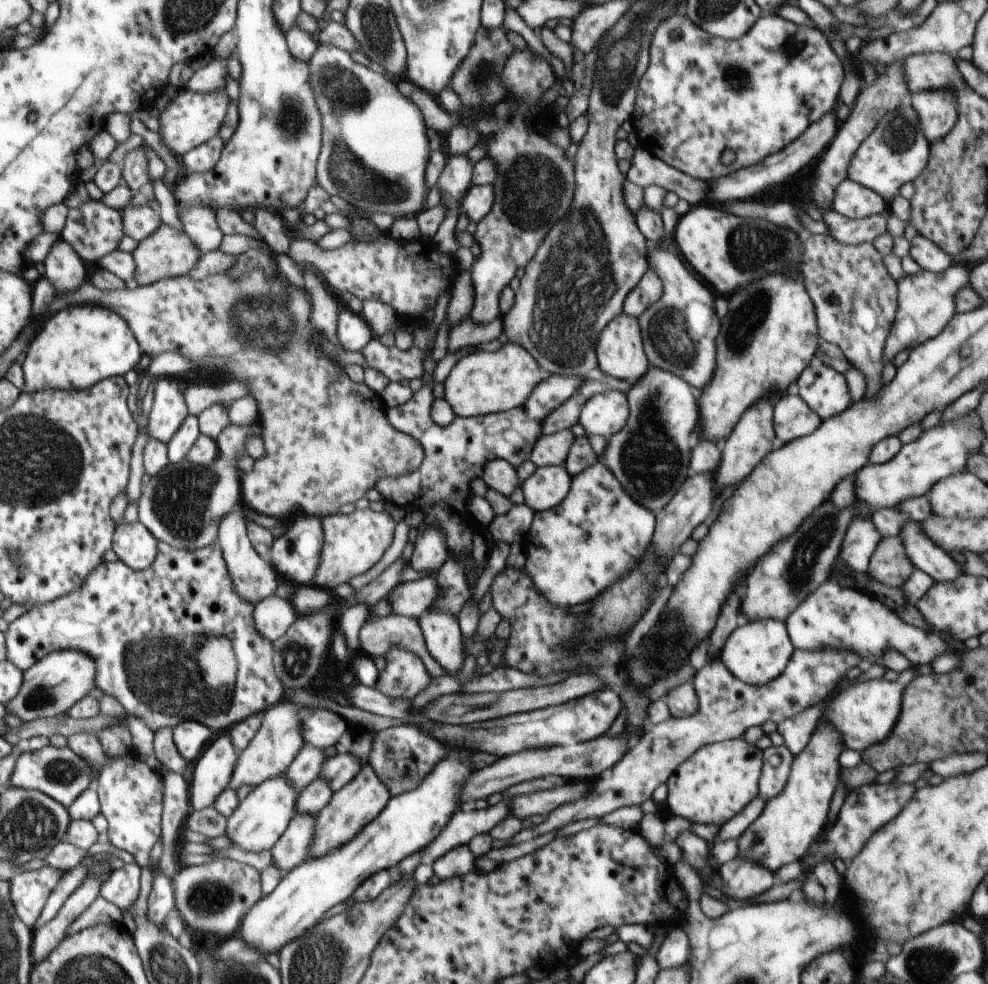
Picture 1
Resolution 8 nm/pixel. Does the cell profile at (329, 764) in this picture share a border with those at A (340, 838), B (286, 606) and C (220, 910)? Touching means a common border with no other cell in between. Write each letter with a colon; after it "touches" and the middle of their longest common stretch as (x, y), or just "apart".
A: touches (349, 781)
B: apart
C: apart

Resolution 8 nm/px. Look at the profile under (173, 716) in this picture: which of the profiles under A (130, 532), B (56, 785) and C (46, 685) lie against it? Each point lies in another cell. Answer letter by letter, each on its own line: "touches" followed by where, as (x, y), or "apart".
A: touches (143, 569)
B: apart
C: touches (69, 649)

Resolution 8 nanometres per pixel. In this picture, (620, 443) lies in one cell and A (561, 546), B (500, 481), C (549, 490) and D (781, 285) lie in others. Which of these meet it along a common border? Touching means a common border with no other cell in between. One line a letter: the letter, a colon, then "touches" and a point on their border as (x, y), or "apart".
A: touches (625, 490)
B: apart
C: apart
D: touches (698, 410)

